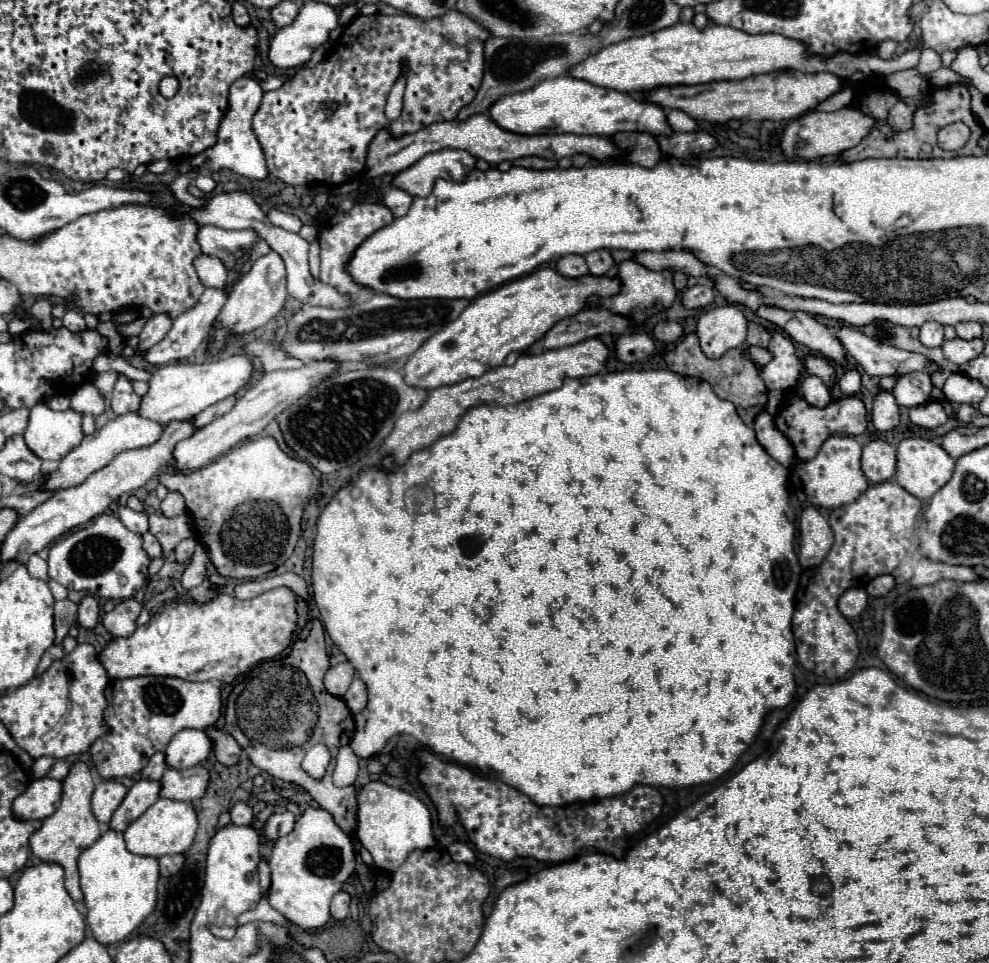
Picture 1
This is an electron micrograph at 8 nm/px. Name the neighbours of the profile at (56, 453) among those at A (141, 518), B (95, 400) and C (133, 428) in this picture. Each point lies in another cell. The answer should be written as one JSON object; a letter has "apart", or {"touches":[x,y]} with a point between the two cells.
{"A":"apart","B":{"touches":[76,411]},"C":{"touches":[64,455]}}

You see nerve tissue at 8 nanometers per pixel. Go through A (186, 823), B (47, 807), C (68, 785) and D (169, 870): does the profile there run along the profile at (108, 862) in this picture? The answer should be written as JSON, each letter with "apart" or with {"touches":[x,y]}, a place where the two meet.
{"A":{"touches":[133,852]},"B":"apart","C":{"touches":[77,864]},"D":{"touches":[158,868]}}

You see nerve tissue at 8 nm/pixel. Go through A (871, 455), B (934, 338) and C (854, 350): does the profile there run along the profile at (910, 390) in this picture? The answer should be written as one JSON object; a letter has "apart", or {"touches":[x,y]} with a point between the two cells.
{"A":"apart","B":"apart","C":{"touches":[914,371]}}

